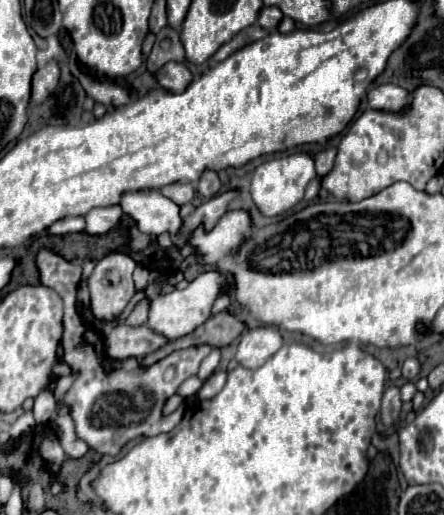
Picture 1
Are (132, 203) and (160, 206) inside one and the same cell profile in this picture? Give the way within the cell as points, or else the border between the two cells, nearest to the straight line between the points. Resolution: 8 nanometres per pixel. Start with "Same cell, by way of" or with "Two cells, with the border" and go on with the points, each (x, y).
Same cell, by way of (151, 202)

